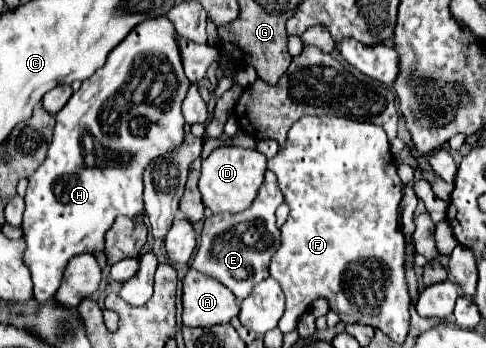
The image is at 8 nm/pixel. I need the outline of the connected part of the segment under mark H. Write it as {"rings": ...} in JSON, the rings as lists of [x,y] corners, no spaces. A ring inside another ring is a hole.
{"rings":[[[158,16],[156,20],[144,20],[144,24],[138,24],[136,28],[132,28],[132,32],[110,52],[104,68],[100,68],[100,72],[96,72],[90,80],[86,80],[82,84],[82,88],[78,92],[72,94],[72,98],[68,100],[68,104],[56,114],[56,126],[54,126],[54,138],[52,144],[48,148],[48,156],[44,160],[44,164],[28,178],[28,190],[26,190],[26,210],[24,210],[24,222],[22,222],[22,230],[24,230],[24,240],[26,240],[26,252],[24,252],[24,264],[28,266],[30,274],[32,274],[32,282],[34,282],[34,298],[38,302],[46,302],[48,298],[52,298],[60,286],[62,280],[62,272],[68,264],[68,260],[76,254],[82,252],[96,252],[96,250],[104,250],[104,234],[106,230],[112,226],[112,222],[118,216],[136,216],[142,208],[142,174],[144,168],[148,168],[150,162],[154,162],[156,158],[164,158],[168,152],[172,152],[172,148],[180,148],[180,140],[182,140],[182,128],[184,128],[184,120],[182,120],[182,96],[186,96],[190,88],[190,80],[184,76],[184,68],[182,68],[182,60],[180,60],[180,46],[178,46],[178,34],[172,28],[172,22],[166,16]],[[136,72],[140,74],[142,80],[142,98],[130,98],[130,102],[126,102],[124,106],[114,106],[114,98],[118,94],[124,94],[124,90],[132,84],[132,80],[136,78]]]}

